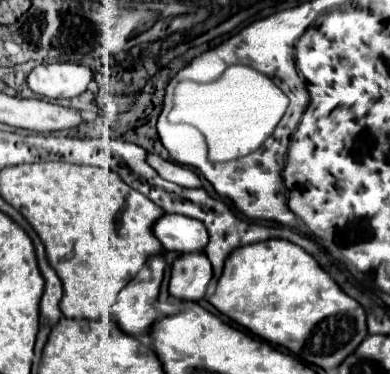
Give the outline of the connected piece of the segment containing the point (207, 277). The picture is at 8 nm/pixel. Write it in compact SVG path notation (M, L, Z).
M204 252L180 254L170 266L170 294L196 302L206 296L206 286L212 280L212 266Z

